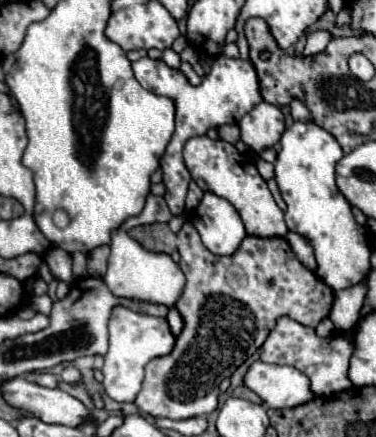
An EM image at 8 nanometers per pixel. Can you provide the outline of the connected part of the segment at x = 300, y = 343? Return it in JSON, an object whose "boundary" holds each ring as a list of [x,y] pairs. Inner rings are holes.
{"boundary":[[[280,317],[276,327],[270,331],[266,343],[260,349],[260,359],[264,363],[292,365],[310,377],[310,383],[312,383],[310,387],[316,395],[332,395],[332,393],[352,389],[350,379],[346,377],[352,349],[354,349],[352,343],[338,335],[330,335],[330,337],[322,339],[316,335],[314,329],[300,325],[300,323],[292,321],[290,317]]]}

